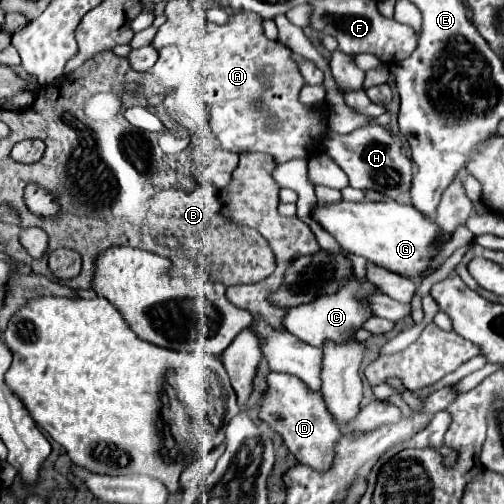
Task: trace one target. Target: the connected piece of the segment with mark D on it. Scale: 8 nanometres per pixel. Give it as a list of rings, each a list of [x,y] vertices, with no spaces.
[[[268,373],[266,375],[266,391],[260,399],[258,407],[258,419],[266,423],[270,429],[280,433],[284,439],[284,445],[300,463],[306,463],[318,471],[324,471],[330,467],[334,457],[334,445],[342,437],[338,431],[338,425],[334,423],[334,415],[330,415],[326,401],[322,399],[320,391],[310,391],[302,383],[302,379],[294,375],[282,375],[282,373]]]

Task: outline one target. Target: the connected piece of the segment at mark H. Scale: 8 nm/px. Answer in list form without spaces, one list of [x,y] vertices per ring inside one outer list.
[[[368,125],[348,135],[328,131],[322,145],[324,153],[340,165],[340,169],[348,175],[350,185],[356,189],[374,189],[380,191],[384,199],[396,201],[398,197],[406,195],[412,187],[412,161],[402,153],[402,147],[394,141],[388,129],[380,125]]]

